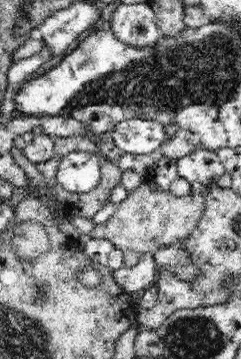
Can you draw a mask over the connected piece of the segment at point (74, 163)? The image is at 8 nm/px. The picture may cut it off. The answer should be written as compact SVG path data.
M69 152L60 159L58 183L60 188L75 194L91 191L100 181L100 165L95 153Z

